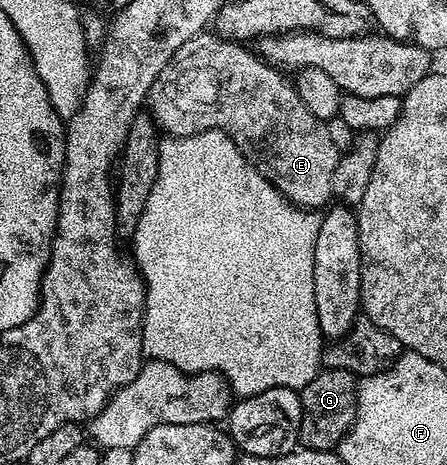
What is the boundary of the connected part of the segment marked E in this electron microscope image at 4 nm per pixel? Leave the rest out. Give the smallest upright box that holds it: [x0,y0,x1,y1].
[147,31,342,210]

